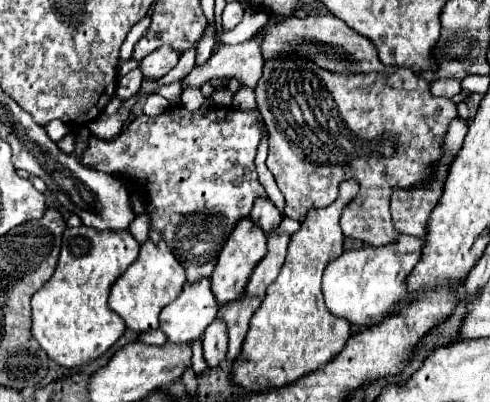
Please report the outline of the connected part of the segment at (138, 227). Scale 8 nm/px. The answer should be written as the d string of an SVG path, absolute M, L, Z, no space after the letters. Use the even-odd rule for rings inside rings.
M146 212L144 214L140 214L140 216L136 216L132 222L130 222L130 226L128 226L128 230L130 230L130 234L142 244L146 238L148 238L148 216L146 216Z

